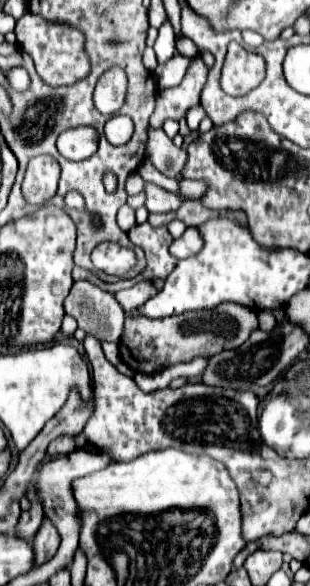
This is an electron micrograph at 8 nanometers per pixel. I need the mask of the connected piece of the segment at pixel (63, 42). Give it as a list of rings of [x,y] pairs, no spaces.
[[[22,16],[16,20],[18,44],[34,60],[38,76],[48,86],[70,86],[90,74],[90,56],[84,46],[84,32],[76,26],[48,22],[42,16]]]

